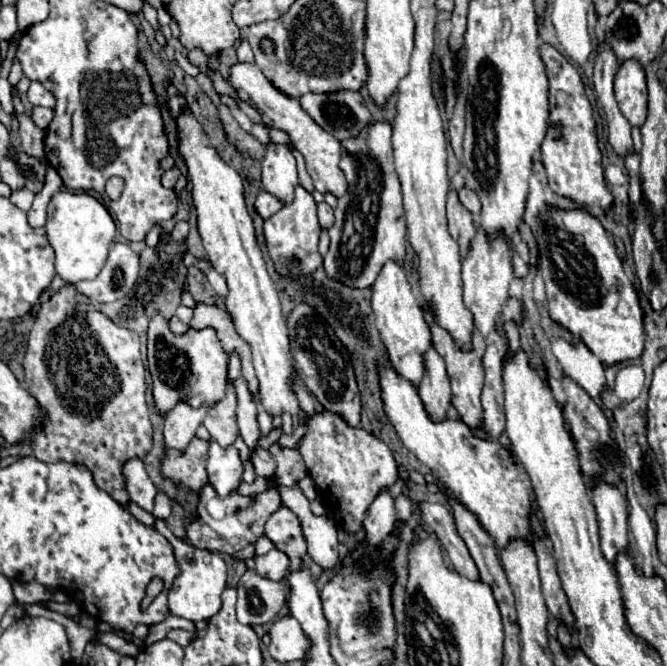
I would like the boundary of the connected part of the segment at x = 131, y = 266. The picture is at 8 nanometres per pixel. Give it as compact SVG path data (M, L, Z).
M115 243L109 251L103 271L91 281L79 281L79 293L95 299L97 303L113 303L125 297L139 275L139 253L127 243Z

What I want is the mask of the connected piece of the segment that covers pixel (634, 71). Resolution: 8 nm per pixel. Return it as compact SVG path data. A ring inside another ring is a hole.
M627 59L621 63L615 77L615 97L629 123L641 127L647 119L647 85L645 71L637 59Z

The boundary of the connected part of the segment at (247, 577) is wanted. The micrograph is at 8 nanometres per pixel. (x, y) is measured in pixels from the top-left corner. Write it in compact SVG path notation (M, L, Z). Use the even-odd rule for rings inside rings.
M247 569L237 583L237 593L237 619L253 627L273 621L283 611L289 587L283 581L261 577L255 569Z

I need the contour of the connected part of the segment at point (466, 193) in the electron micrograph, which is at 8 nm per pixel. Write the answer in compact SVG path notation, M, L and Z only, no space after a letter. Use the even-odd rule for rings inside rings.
M463 187L463 189L459 191L459 199L461 199L461 203L463 203L473 215L481 213L481 201L479 201L479 195L477 195L473 189Z

